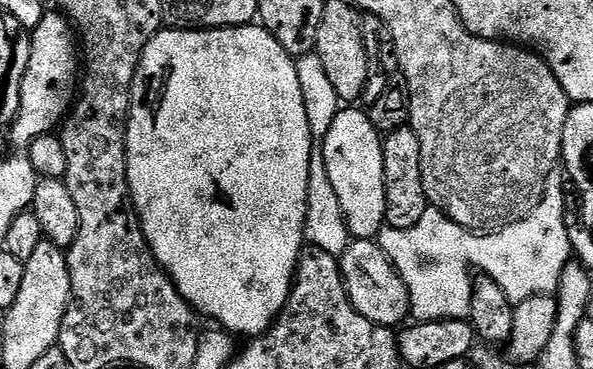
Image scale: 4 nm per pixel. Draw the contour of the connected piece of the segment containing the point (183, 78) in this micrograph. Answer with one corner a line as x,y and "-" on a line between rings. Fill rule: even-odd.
257,23
246,24
242,28
208,28
204,32
188,32
180,28
166,28
159,30
150,39
148,46
144,46
144,54
138,63
138,69
134,75
134,84
130,87
130,120
126,123
126,173
128,174
128,186
130,187
129,197
134,202
134,211
138,214
138,221
142,223
142,229
146,235
146,241
154,257
158,259
158,265
166,271
178,292
186,299
186,303
194,309
199,317
207,316
219,329
233,334
235,337
246,336
253,338
263,335
274,325
278,315
284,310
284,306
290,300
290,292
294,289
294,278
298,271
298,260
302,256
304,241
306,240
306,207
308,206
308,174
310,173
310,159
312,150
316,146
316,141
308,130
308,113
304,111
304,90
300,90
300,78
296,78
296,60
289,56
272,38
272,34
267,28
259,26

